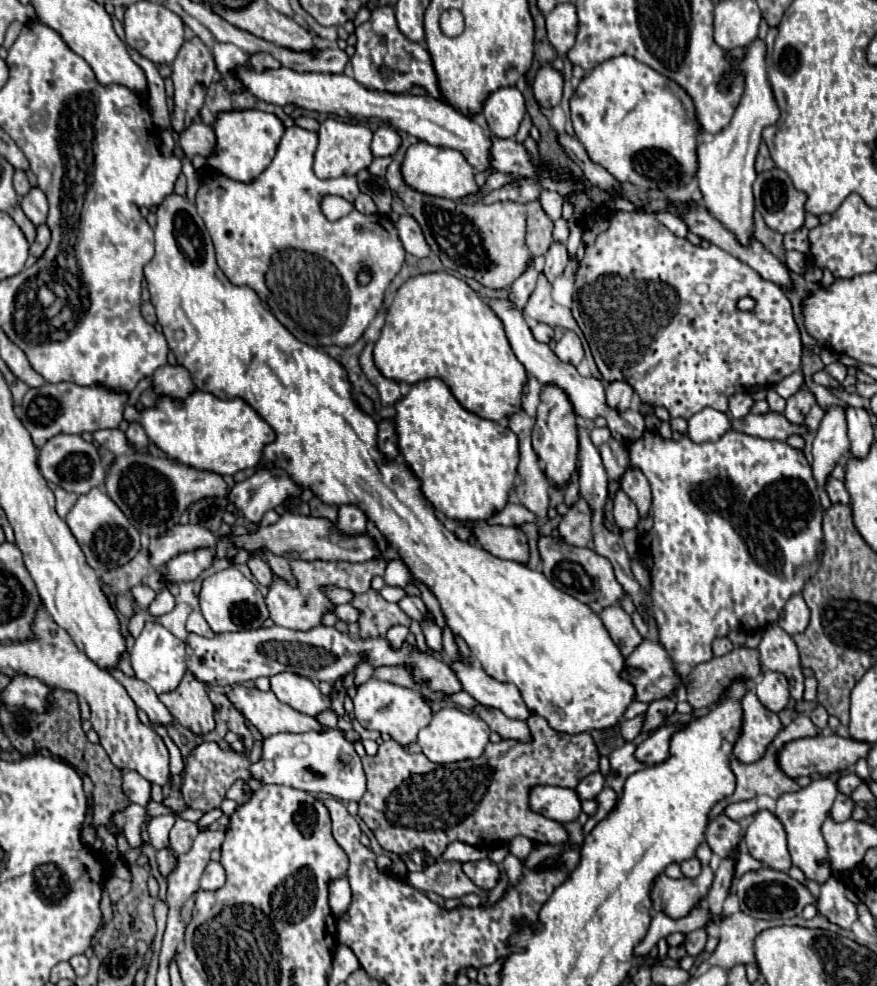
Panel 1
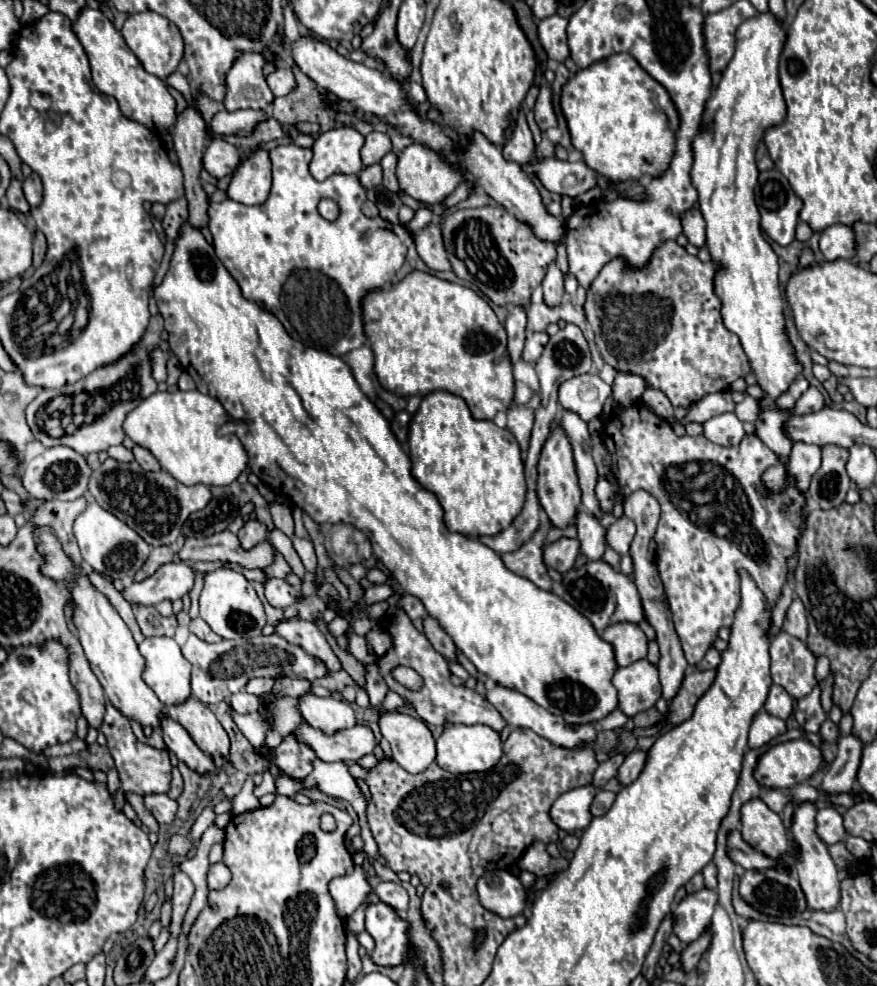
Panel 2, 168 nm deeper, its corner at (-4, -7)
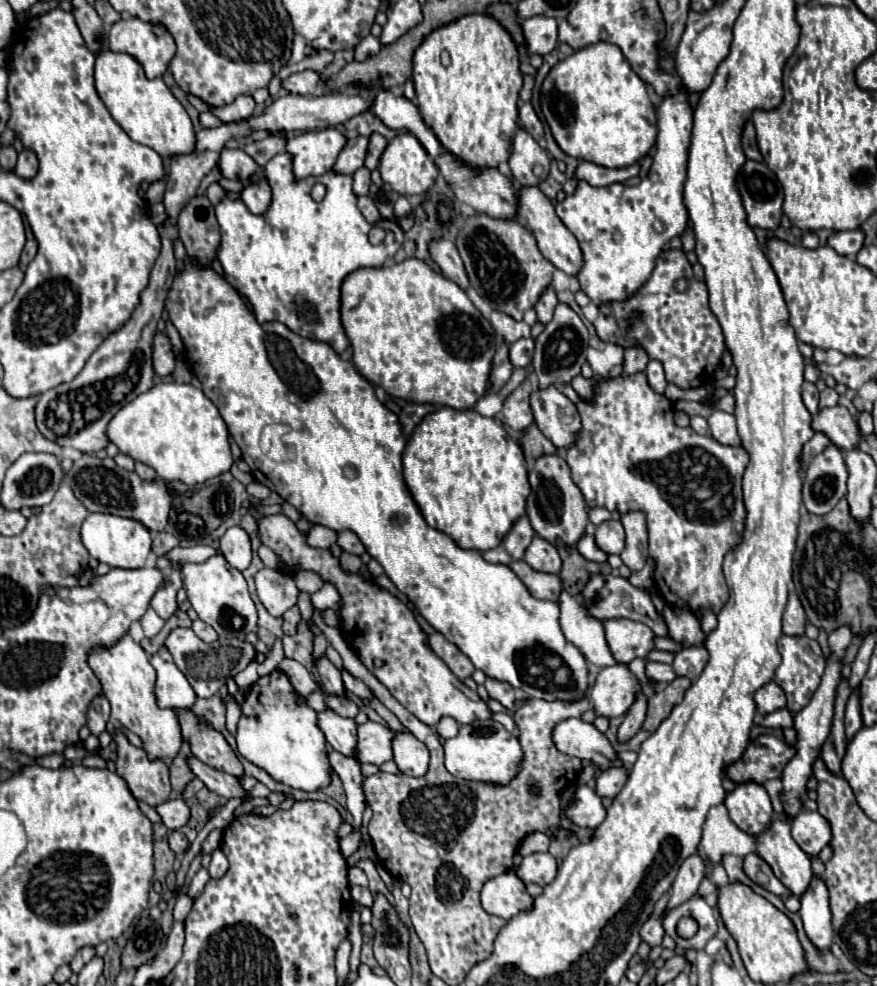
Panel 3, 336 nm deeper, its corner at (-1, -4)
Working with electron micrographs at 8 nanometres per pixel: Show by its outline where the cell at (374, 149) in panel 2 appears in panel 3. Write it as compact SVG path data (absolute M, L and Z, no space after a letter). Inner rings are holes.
M357 136L345 142L345 148L337 156L337 164L333 166L333 172L337 174L353 174L357 168L363 166L367 154L367 138Z

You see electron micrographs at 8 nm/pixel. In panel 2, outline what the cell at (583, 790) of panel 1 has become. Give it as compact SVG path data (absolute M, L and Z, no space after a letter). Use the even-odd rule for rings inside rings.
M614 755L614 757L610 757L608 761L600 763L600 765L598 765L598 769L596 769L596 773L594 773L592 785L594 785L596 789L600 789L602 785L606 785L612 777L616 777L616 771L620 769L622 761L624 761L624 757L622 757L622 755Z

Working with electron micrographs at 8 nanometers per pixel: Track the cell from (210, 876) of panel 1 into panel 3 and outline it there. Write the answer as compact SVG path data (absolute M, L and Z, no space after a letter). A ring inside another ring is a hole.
M217 848L213 850L211 854L211 864L209 864L209 874L211 878L221 878L229 868L229 862L227 862L227 856Z

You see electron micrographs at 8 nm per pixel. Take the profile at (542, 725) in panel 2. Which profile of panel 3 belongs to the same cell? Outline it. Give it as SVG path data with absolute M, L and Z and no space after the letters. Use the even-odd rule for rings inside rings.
M567 718L553 730L555 746L581 760L589 760L595 768L607 770L611 766L623 766L611 742L593 726L581 718Z

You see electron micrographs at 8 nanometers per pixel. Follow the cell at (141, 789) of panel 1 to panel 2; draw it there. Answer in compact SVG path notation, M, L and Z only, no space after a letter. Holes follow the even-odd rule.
M144 795L144 805L158 823L170 823L178 809L176 801L172 801L168 795Z

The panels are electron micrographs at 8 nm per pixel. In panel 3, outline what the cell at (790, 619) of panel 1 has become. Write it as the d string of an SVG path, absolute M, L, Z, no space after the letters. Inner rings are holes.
M793 588L789 590L789 602L783 614L783 634L789 634L789 636L805 634L805 610Z

